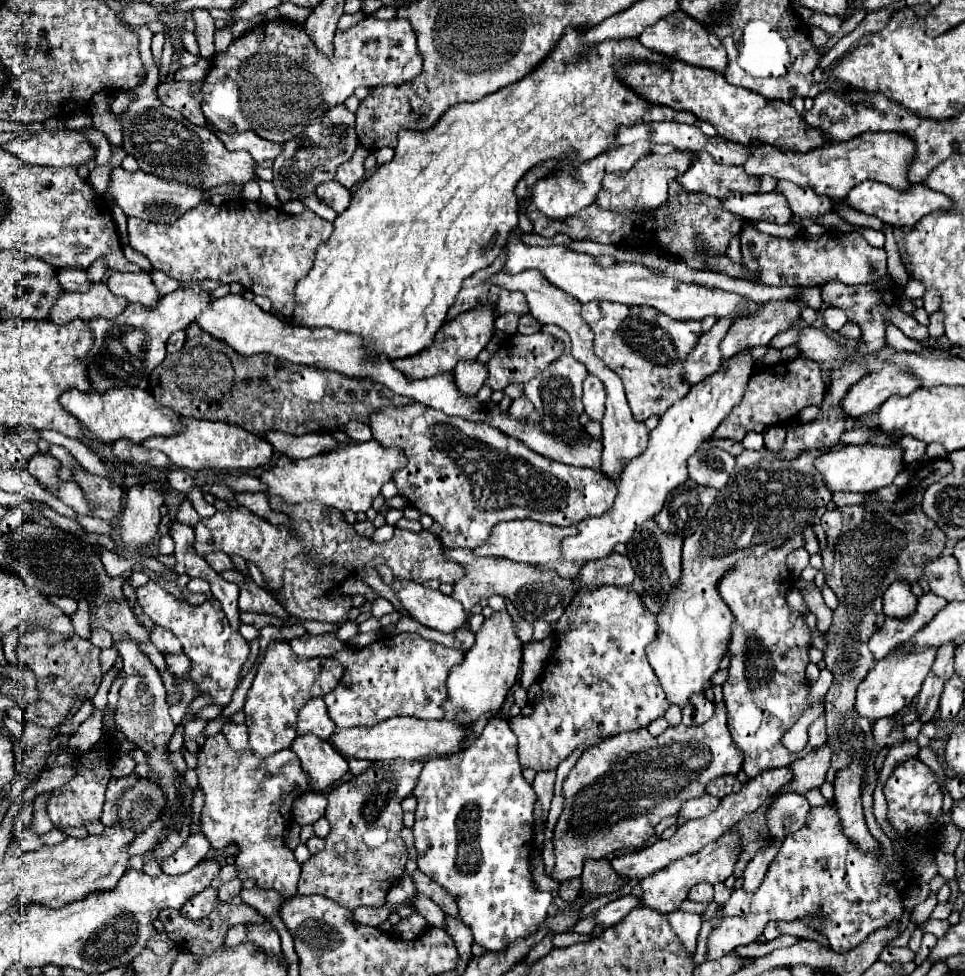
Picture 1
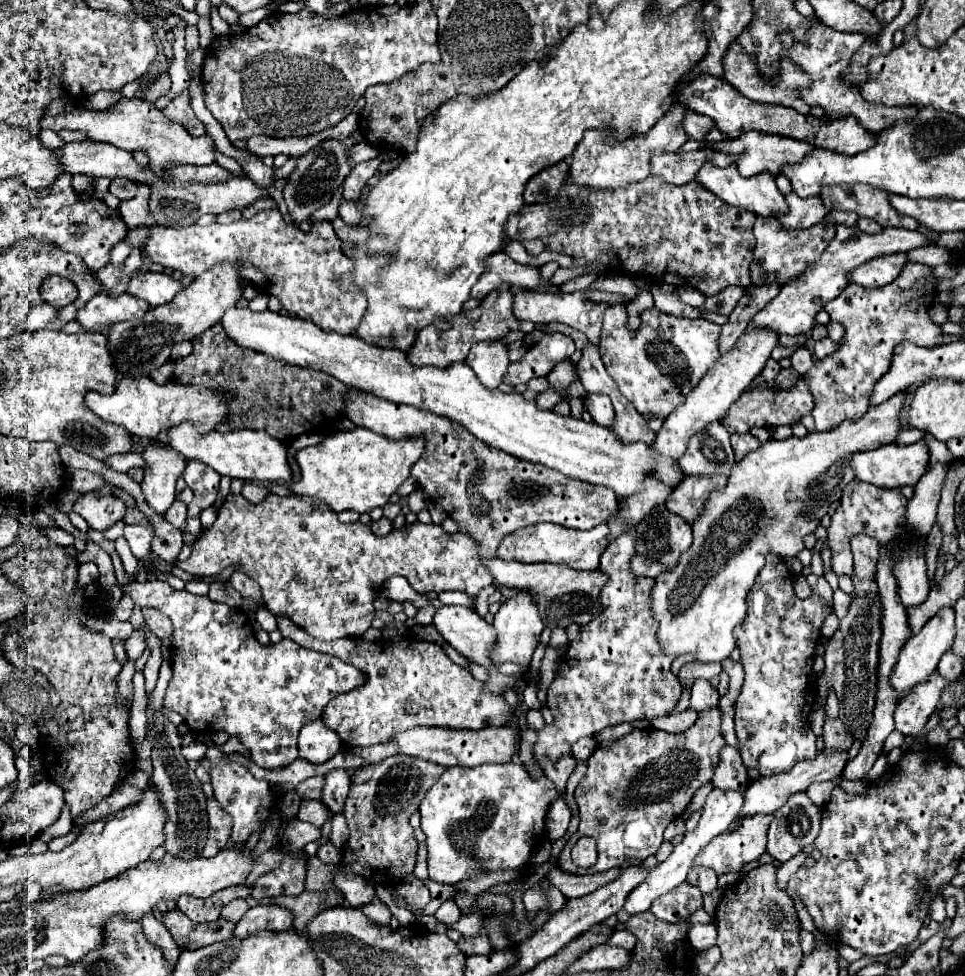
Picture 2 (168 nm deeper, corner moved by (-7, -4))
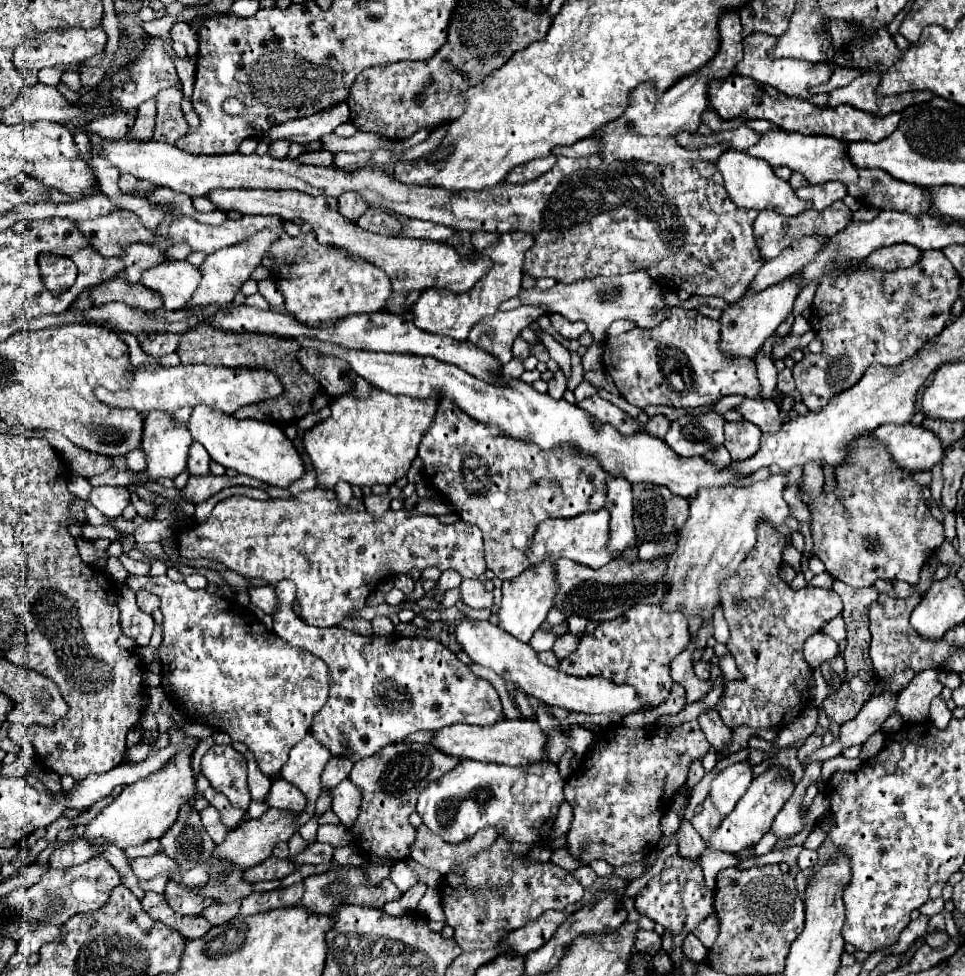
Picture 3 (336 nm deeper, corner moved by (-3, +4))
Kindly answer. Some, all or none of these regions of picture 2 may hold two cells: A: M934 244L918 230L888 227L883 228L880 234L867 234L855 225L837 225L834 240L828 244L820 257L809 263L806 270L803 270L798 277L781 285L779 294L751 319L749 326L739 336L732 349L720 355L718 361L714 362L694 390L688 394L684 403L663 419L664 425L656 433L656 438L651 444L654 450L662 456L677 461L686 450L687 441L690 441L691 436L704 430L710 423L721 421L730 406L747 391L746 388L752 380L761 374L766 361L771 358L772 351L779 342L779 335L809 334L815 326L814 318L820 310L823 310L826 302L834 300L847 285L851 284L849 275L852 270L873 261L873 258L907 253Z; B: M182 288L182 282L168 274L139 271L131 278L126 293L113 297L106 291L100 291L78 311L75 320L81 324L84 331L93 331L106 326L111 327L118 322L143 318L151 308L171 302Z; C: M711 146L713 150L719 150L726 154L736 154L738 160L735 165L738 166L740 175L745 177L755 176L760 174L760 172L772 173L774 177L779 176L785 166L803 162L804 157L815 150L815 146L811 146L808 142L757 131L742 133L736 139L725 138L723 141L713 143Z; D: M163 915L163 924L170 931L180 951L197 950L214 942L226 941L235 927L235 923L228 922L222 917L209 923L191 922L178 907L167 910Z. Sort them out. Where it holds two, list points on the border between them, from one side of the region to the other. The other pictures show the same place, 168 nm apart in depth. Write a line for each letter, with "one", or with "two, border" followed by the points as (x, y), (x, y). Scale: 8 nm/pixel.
A: two, border (749, 325), (771, 328), (778, 335)
B: two, border (126, 293), (144, 299), (152, 307)
C: one
D: one

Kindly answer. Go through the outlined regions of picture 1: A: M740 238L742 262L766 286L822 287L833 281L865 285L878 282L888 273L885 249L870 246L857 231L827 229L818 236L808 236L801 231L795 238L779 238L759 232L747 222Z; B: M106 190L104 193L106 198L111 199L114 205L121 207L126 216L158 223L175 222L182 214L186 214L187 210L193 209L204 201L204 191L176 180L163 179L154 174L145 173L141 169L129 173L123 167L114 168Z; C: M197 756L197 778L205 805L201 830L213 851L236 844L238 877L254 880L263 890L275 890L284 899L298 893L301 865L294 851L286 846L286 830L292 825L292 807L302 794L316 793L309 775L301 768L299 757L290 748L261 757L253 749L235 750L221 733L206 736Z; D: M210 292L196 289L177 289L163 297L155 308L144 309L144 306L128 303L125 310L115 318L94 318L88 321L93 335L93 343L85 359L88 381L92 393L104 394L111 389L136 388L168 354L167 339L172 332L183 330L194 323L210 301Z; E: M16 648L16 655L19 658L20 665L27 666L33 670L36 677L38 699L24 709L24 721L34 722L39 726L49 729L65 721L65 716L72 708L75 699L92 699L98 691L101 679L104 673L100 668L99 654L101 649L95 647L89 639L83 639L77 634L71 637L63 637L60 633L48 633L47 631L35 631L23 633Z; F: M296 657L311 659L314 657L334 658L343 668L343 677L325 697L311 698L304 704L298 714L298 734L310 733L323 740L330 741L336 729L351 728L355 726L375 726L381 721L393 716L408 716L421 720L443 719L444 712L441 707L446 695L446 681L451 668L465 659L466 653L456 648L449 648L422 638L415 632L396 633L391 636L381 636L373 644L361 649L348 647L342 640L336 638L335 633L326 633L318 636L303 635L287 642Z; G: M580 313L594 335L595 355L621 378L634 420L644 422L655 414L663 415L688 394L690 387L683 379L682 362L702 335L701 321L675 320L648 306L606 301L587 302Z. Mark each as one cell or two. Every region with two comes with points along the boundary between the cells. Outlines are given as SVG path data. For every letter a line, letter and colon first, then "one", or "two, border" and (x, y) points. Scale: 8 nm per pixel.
A: one
B: one
C: one
D: one
E: one
F: two, border (323, 697), (328, 715), (337, 728)
G: one

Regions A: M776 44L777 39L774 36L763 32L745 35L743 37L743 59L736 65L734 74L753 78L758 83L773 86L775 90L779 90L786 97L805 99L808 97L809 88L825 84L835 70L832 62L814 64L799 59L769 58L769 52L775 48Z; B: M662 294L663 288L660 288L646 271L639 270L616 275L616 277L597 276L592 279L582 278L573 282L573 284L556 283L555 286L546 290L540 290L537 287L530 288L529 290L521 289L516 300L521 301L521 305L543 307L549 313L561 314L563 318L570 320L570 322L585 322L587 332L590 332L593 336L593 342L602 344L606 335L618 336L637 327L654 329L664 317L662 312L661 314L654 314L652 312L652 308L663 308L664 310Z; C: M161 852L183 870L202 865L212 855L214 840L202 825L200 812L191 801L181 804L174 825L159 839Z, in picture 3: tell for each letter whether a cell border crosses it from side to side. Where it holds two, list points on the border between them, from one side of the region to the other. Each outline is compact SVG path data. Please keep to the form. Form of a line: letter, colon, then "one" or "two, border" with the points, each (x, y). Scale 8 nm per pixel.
A: one
B: two, border (637, 326), (631, 320), (619, 318), (607, 328), (607, 334)
C: one

